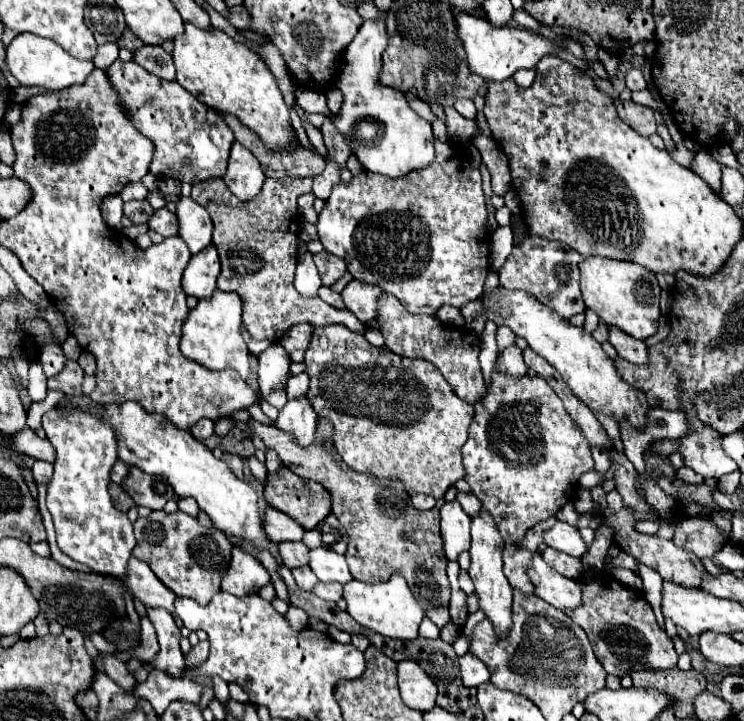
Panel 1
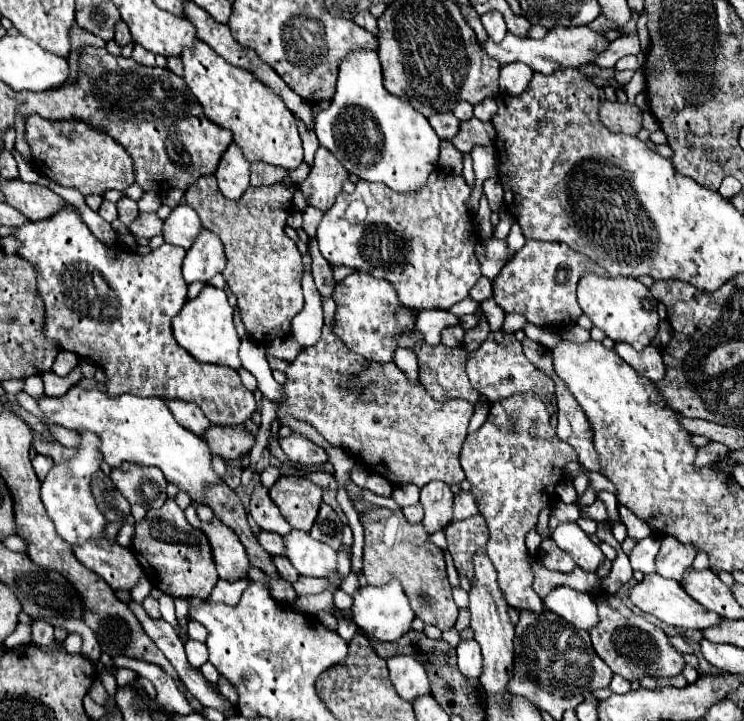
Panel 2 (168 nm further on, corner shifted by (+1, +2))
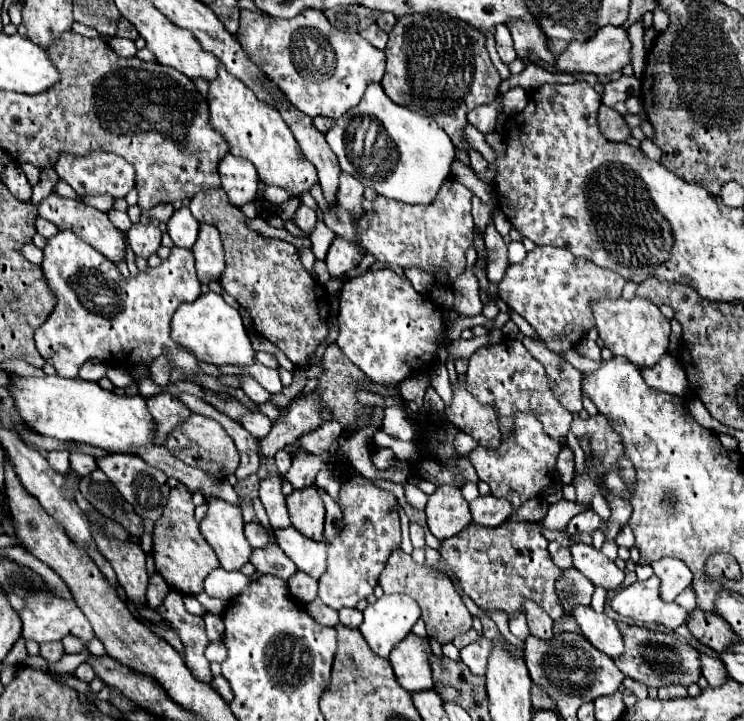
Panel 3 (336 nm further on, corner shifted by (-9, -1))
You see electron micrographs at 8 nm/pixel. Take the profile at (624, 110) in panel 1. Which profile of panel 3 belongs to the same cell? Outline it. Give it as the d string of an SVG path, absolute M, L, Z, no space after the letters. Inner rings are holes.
M600 105L598 127L608 141L626 141L630 137L630 129L622 121L622 115L606 105Z

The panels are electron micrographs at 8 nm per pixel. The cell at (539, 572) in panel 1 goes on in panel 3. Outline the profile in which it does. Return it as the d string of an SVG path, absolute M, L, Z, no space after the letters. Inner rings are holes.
M574 607L572 617L580 625L584 637L604 655L610 659L616 659L624 653L624 641L622 635L612 619L608 619L604 613L596 613L592 607Z

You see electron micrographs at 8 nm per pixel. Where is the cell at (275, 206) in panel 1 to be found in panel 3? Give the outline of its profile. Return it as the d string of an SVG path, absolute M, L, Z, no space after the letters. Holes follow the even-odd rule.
M204 189L190 201L190 211L200 223L210 223L220 231L226 269L222 287L232 295L250 315L258 333L274 343L294 365L308 365L316 347L328 335L328 297L320 285L300 263L298 251L292 243L268 239L246 225L244 213L234 207L222 189Z

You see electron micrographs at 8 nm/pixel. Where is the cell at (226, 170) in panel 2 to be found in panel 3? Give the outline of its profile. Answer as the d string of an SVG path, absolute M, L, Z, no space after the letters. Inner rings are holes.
M228 153L218 163L218 173L222 179L222 187L228 193L228 199L236 207L242 207L244 203L250 203L256 199L258 173L250 161Z

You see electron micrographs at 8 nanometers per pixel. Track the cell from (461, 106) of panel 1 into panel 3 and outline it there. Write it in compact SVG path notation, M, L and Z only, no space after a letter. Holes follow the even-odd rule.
M480 105L468 113L468 123L480 129L482 133L492 133L496 125L496 107L494 105Z

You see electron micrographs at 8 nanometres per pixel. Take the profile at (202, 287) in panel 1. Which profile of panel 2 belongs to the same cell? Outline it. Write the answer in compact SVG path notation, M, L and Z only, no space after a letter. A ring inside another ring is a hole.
M204 230L200 232L192 248L186 252L184 268L182 268L184 280L186 284L192 284L192 282L206 284L218 272L224 270L224 264L226 264L226 256L224 256L220 238L214 232Z

